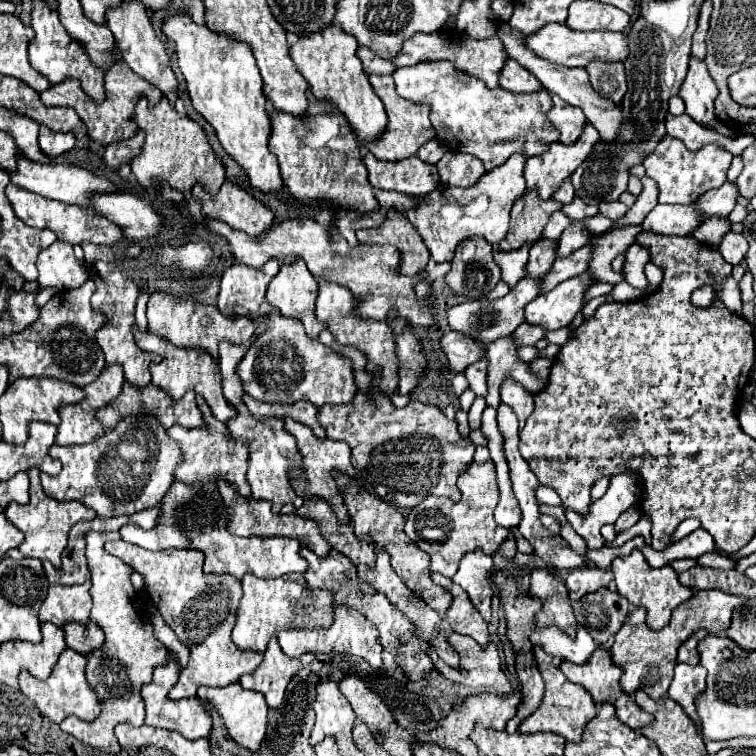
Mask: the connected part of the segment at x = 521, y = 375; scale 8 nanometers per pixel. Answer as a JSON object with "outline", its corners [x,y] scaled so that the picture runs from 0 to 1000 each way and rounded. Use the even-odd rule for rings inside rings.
{"outline":[[[680,442],[646,455],[643,460],[643,474],[646,474],[646,524],[643,524],[643,534],[659,540],[661,529],[661,511],[667,505],[667,500],[680,500],[683,505],[688,505],[701,521],[712,521],[720,511],[722,503],[712,500],[704,495],[701,481],[688,476],[685,468],[685,455],[680,455]]]}

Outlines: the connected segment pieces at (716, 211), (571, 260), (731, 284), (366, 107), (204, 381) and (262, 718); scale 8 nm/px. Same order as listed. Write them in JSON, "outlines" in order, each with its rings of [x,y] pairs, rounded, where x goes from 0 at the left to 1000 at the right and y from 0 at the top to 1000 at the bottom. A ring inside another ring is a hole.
{"outlines":[[[[966,241],[929,257],[923,262],[923,278],[929,283],[929,294],[937,291],[939,286],[963,288],[963,283],[974,272],[974,262],[976,262],[976,249],[974,243],[966,243]]],[[[780,323],[759,331],[754,339],[738,341],[738,344],[733,347],[733,352],[728,354],[722,370],[717,373],[717,386],[725,386],[725,384],[730,384],[733,378],[738,378],[741,373],[751,370],[754,365],[762,365],[762,362],[772,360],[778,347],[780,347]]],[[[963,365],[960,370],[955,370],[955,373],[950,376],[950,386],[947,386],[947,392],[958,399],[958,405],[960,405],[966,413],[979,415],[979,410],[981,410],[979,384],[976,384],[976,373],[974,373],[968,365]]],[[[437,32],[437,37],[426,37],[426,42],[418,42],[415,48],[407,48],[405,53],[394,53],[392,58],[386,58],[384,71],[397,98],[410,111],[415,130],[439,132],[460,156],[474,185],[489,188],[508,175],[513,156],[505,132],[495,124],[487,101],[479,93],[476,77],[471,74],[471,63],[474,56],[460,42],[452,42],[447,32]]],[[[177,429],[177,447],[180,447],[180,452],[183,452],[183,458],[188,463],[204,466],[204,468],[209,468],[214,474],[212,481],[198,481],[201,508],[220,516],[230,529],[241,526],[243,519],[249,519],[249,516],[257,516],[259,521],[267,521],[272,534],[278,537],[280,548],[291,558],[299,558],[299,556],[304,556],[310,550],[312,542],[294,524],[294,503],[288,497],[288,476],[283,476],[275,466],[267,466],[267,460],[235,460],[235,458],[225,455],[217,444],[204,444],[204,439],[198,439],[198,437],[185,439],[180,429]]],[[[315,902],[302,905],[296,910],[262,910],[262,921],[270,931],[280,931],[288,944],[296,950],[296,958],[307,974],[307,979],[312,979],[317,987],[339,995],[344,989],[344,981],[349,979],[352,971],[352,947],[354,947],[354,934],[352,926],[347,921],[347,915],[336,915],[336,913],[325,913],[320,910]]]]}

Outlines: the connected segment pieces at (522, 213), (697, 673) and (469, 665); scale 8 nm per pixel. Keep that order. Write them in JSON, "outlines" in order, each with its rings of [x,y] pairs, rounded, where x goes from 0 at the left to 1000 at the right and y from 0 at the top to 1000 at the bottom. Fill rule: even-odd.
{"outlines":[[[[696,254],[690,262],[685,262],[677,272],[677,291],[675,304],[669,315],[656,325],[664,333],[685,331],[693,323],[706,323],[717,315],[717,304],[725,296],[728,286],[741,278],[743,270],[733,262],[717,265],[706,254]]],[[[894,878],[894,892],[892,899],[884,910],[884,921],[892,923],[905,942],[923,958],[926,966],[926,952],[921,950],[921,921],[926,915],[931,915],[934,910],[934,884],[929,884],[929,878],[923,881],[913,881],[913,878]]],[[[606,839],[595,841],[595,852],[608,865],[608,884],[622,889],[616,892],[619,907],[653,910],[653,915],[659,918],[677,915],[677,905],[664,886],[656,852],[648,849],[643,857],[638,857],[619,841],[606,841],[606,844],[603,841]]]]}

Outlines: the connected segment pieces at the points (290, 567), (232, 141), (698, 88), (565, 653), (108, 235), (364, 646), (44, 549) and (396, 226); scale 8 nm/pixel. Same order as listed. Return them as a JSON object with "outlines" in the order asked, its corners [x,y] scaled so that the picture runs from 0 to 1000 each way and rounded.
{"outlines":[[[[230,635],[225,651],[214,659],[214,680],[209,680],[206,696],[201,701],[188,701],[180,693],[167,693],[159,698],[161,714],[188,722],[193,728],[220,728],[220,725],[257,725],[272,733],[270,757],[272,759],[307,759],[320,765],[325,757],[341,765],[368,765],[381,757],[405,757],[407,743],[394,735],[397,717],[376,712],[317,712],[299,698],[299,667],[286,646],[283,635],[272,635],[267,646],[251,646],[241,635]]],[[[238,16],[217,24],[214,42],[233,58],[238,95],[246,103],[254,138],[288,177],[294,196],[325,225],[333,249],[347,254],[368,254],[373,235],[365,206],[354,198],[357,153],[352,127],[347,124],[347,103],[339,79],[325,56],[315,56],[302,45],[259,32],[249,19]]],[[[913,79],[913,90],[897,127],[907,138],[907,151],[926,167],[939,169],[955,180],[971,180],[972,175],[960,169],[960,164],[955,164],[955,159],[950,159],[944,151],[944,132],[950,127],[950,116],[929,79]]],[[[712,828],[706,839],[701,841],[705,856],[709,852],[720,854],[722,862],[728,862],[735,873],[754,873],[754,876],[775,876],[775,868],[780,868],[788,857],[788,849],[780,844],[780,839],[765,828],[765,836],[759,844],[746,841],[738,831],[733,828]]],[[[11,243],[8,246],[8,259],[21,280],[21,286],[42,299],[42,302],[66,302],[69,307],[74,307],[74,312],[85,320],[93,320],[93,323],[108,323],[108,320],[122,320],[122,323],[140,323],[140,325],[151,325],[153,320],[161,320],[164,312],[161,312],[161,304],[140,291],[135,283],[127,286],[124,278],[119,275],[106,275],[106,272],[95,272],[95,270],[82,270],[77,265],[63,265],[58,259],[50,259],[45,254],[37,254],[32,249],[24,249],[21,243]]],[[[442,796],[442,823],[437,831],[413,831],[413,833],[399,833],[399,831],[378,831],[373,836],[368,836],[368,849],[370,857],[376,860],[376,865],[381,865],[384,870],[394,870],[402,862],[450,862],[450,865],[468,865],[476,868],[479,873],[484,873],[489,881],[503,884],[505,881],[505,854],[500,847],[500,833],[489,825],[489,820],[481,820],[481,815],[476,810],[471,810],[468,804]]],[[[40,619],[37,622],[40,630],[40,664],[37,667],[21,667],[13,664],[8,672],[8,685],[32,706],[32,717],[24,722],[24,728],[34,735],[34,738],[48,738],[48,741],[66,741],[74,751],[79,751],[79,735],[87,725],[87,714],[90,714],[90,704],[93,698],[103,690],[103,688],[124,688],[127,677],[114,672],[108,664],[77,664],[66,656],[61,656],[56,651],[53,643],[53,624],[50,619]]],[[[516,275],[505,299],[474,304],[471,312],[476,320],[519,323],[519,325],[529,328],[529,333],[532,333],[529,360],[534,365],[548,365],[553,360],[561,360],[561,354],[569,344],[569,331],[553,312],[553,304],[548,304],[548,296],[542,296],[542,291],[537,288],[534,280],[526,280],[521,275]]]]}

